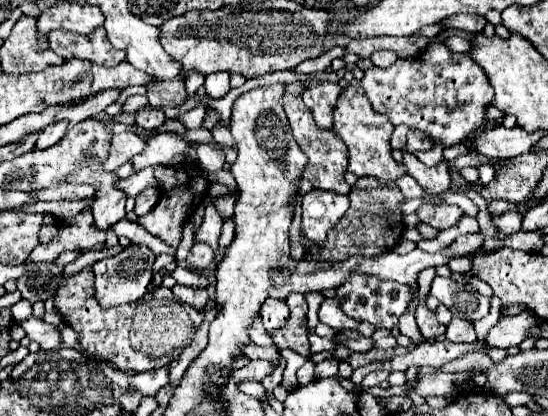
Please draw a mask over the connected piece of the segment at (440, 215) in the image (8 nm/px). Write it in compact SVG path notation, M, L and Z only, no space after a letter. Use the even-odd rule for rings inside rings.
M426 203L416 211L416 215L424 223L442 231L442 229L452 227L462 217L462 209L456 205L430 205L430 203Z

